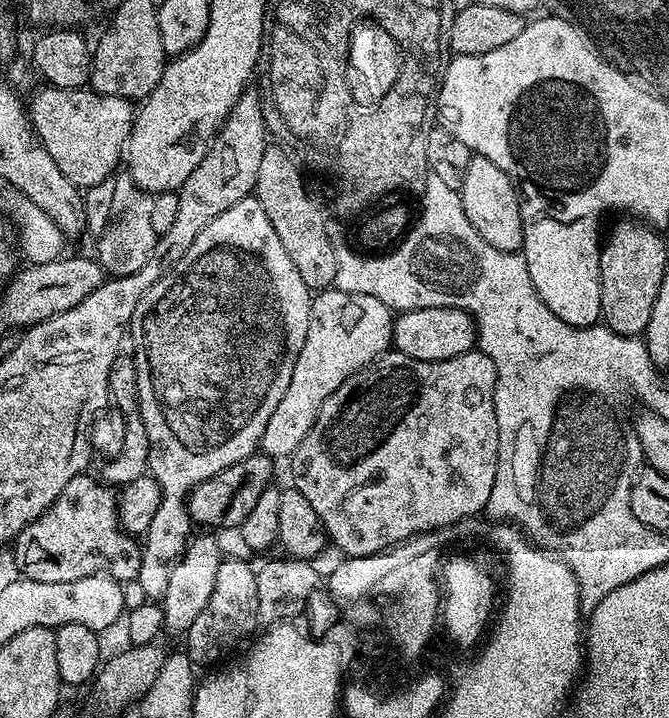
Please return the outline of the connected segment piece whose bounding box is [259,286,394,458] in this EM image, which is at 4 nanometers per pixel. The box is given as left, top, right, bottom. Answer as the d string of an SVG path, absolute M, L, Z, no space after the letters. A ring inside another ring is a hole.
M333 286L313 295L306 342L302 342L302 350L298 350L290 386L286 386L286 394L282 402L278 402L274 414L270 414L266 430L262 430L259 451L263 455L288 458L302 446L302 438L310 434L322 402L326 402L346 378L374 363L393 347L393 319L393 309L378 302L378 298L370 298L370 294L343 292Z

